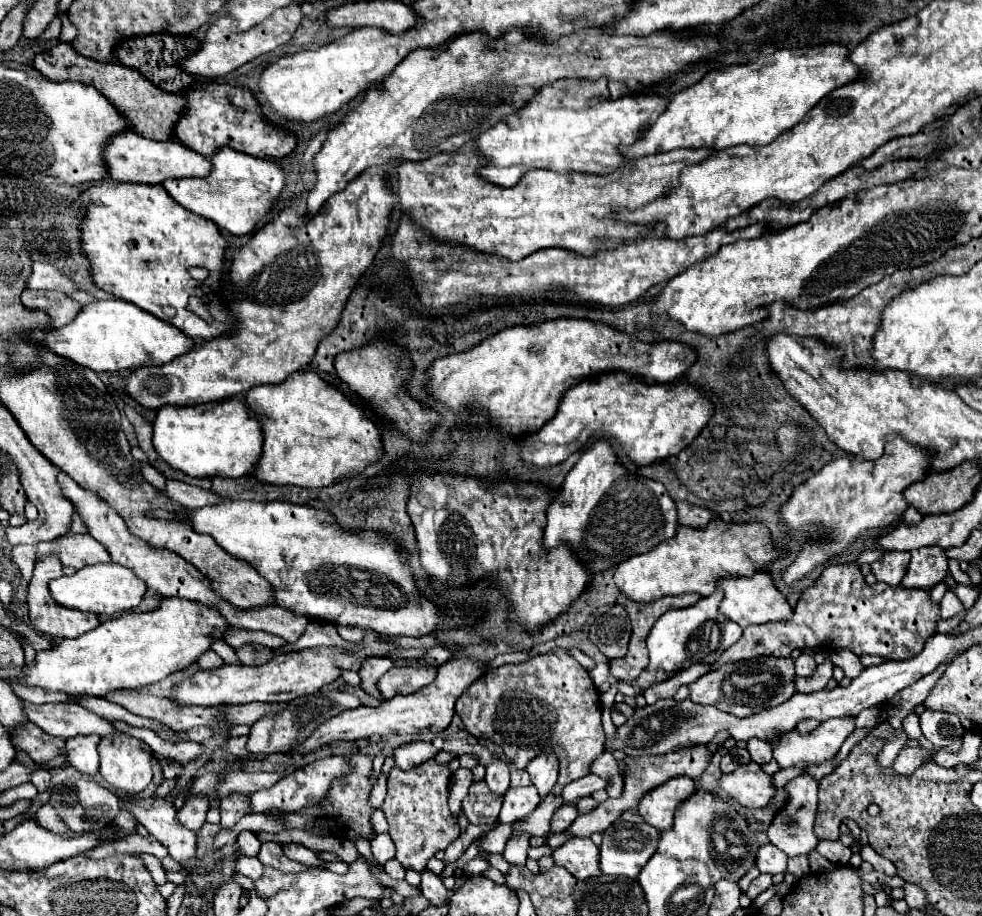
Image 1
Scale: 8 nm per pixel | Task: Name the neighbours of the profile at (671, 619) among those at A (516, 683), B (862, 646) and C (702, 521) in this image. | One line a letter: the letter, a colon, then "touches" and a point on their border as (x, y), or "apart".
A: apart
B: touches (736, 641)
C: apart

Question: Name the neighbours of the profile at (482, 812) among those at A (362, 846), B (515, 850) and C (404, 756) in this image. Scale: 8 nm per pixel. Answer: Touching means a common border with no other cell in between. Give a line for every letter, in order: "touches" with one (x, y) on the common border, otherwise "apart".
A: apart
B: apart
C: apart

